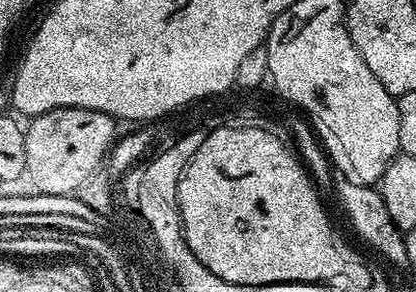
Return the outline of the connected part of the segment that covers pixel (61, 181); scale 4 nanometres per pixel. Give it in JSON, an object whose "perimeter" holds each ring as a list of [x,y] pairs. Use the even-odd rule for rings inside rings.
{"perimeter":[[[79,107],[52,109],[43,115],[33,116],[26,127],[28,161],[26,175],[44,195],[73,193],[89,175],[103,166],[102,158],[115,146],[116,120],[108,113]]]}

